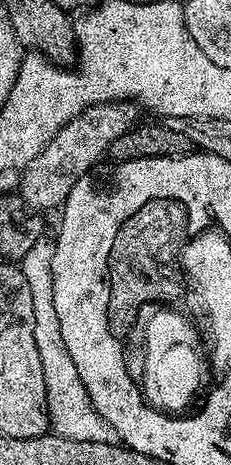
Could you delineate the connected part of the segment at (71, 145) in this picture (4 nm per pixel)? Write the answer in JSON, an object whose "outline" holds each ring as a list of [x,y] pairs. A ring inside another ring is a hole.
{"outline":[[[111,100],[108,104],[89,106],[84,112],[74,116],[49,142],[49,146],[45,146],[45,150],[41,150],[41,154],[37,154],[37,158],[33,158],[33,162],[22,169],[17,192],[23,197],[27,207],[32,210],[62,209],[73,186],[77,186],[79,179],[102,161],[99,159],[104,159],[107,147],[121,138],[121,134],[140,123],[139,112],[141,113],[141,108],[138,103]]]}

